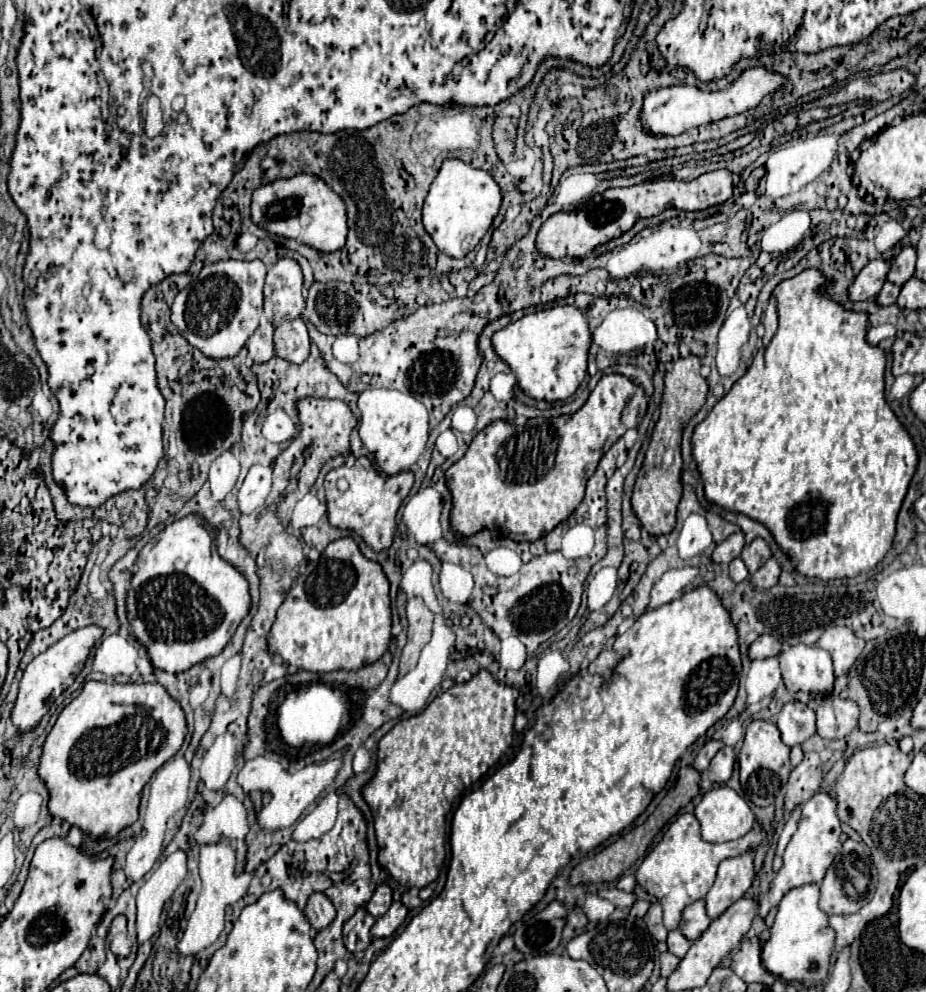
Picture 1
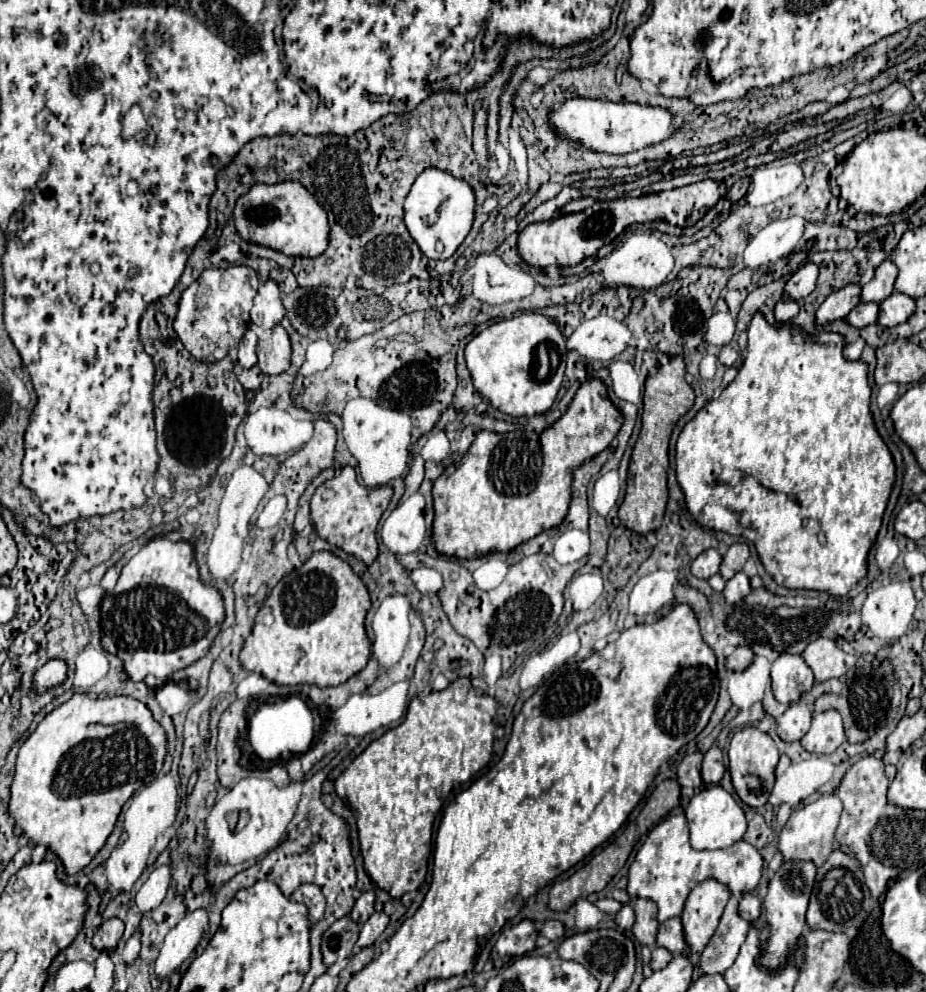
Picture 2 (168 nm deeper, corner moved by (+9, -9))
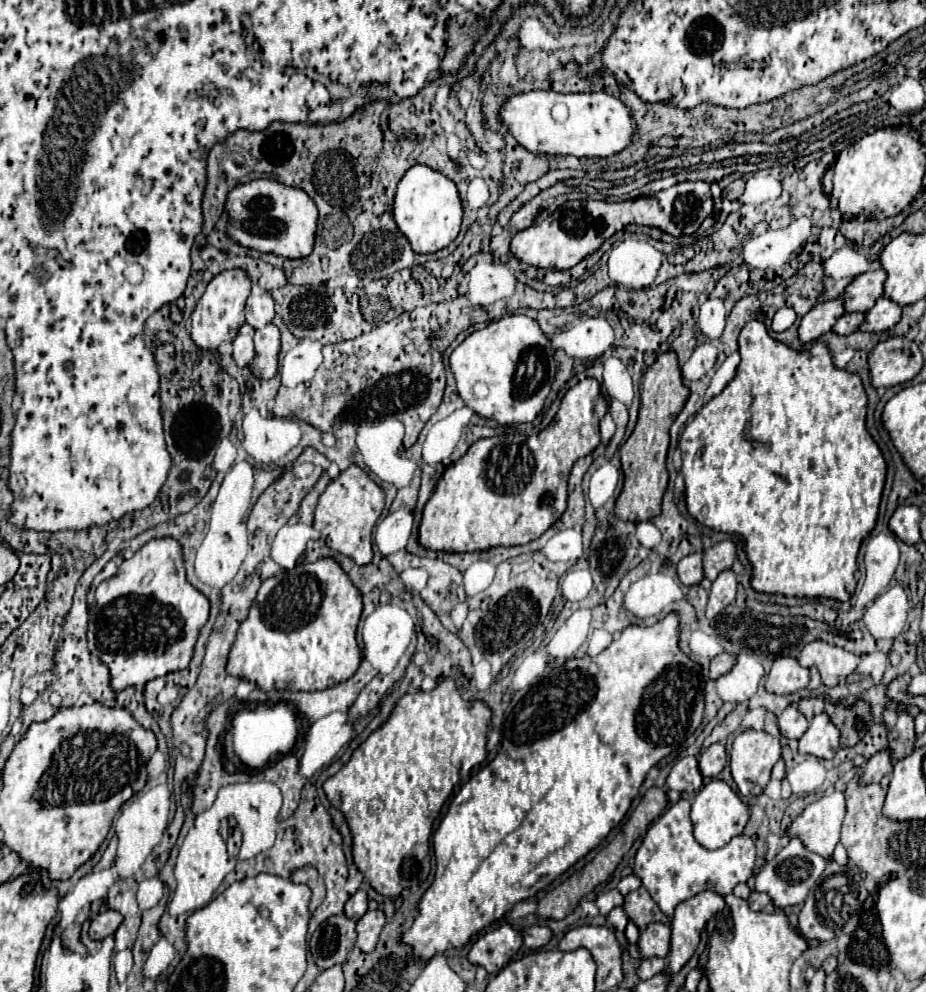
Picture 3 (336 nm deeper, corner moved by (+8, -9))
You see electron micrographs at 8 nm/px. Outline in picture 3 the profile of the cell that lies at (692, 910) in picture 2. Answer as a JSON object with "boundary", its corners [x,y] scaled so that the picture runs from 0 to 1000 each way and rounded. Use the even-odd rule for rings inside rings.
{"boundary":[[[756,899],[730,913],[726,927],[726,950],[721,964],[721,980],[732,982],[734,976],[747,966],[756,952],[756,942],[762,931],[782,917],[784,909],[773,899]]]}

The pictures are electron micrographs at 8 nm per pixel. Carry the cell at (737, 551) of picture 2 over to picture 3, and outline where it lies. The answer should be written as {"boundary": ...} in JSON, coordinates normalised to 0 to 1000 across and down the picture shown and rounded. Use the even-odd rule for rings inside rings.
{"boundary":[[[782,544],[760,554],[760,579],[767,585],[773,585],[778,577],[790,573],[795,565],[795,548],[790,544]]]}

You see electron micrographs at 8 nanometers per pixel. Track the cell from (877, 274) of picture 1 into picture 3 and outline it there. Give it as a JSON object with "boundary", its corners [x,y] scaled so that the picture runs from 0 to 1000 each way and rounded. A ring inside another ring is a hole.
{"boundary":[[[901,300],[901,302],[892,302],[881,306],[864,325],[862,337],[866,345],[877,345],[881,341],[886,341],[888,337],[892,337],[894,333],[898,333],[898,329],[903,327],[903,323],[907,319],[911,319],[911,302]]]}

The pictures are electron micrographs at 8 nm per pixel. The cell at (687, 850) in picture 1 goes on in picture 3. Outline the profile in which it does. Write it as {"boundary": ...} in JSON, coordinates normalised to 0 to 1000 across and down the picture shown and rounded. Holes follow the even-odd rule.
{"boundary":[[[739,804],[724,813],[713,827],[702,833],[685,863],[685,883],[693,887],[693,893],[704,901],[706,909],[721,925],[726,925],[728,915],[734,909],[752,903],[754,899],[769,897],[778,903],[788,901],[795,891],[808,889],[808,885],[814,883],[814,873],[816,855],[808,843],[795,843],[775,857],[758,855],[747,843],[745,808]]]}

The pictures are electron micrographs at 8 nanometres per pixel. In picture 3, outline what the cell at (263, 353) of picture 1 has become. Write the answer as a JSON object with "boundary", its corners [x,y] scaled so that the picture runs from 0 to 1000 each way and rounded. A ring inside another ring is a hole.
{"boundary":[[[263,327],[259,333],[257,333],[257,339],[255,339],[255,343],[251,345],[251,349],[253,349],[253,363],[255,363],[255,367],[261,371],[261,369],[268,369],[270,365],[272,365],[272,361],[274,361],[274,331],[272,329],[268,329],[268,327]]]}

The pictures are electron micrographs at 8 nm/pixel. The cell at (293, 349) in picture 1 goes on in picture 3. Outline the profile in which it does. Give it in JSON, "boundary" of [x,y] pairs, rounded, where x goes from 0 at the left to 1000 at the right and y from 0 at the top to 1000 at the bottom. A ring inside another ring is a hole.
{"boundary":[[[287,327],[276,333],[274,339],[276,359],[270,365],[270,373],[274,379],[292,383],[300,375],[300,357],[302,357],[302,333],[296,327]]]}

